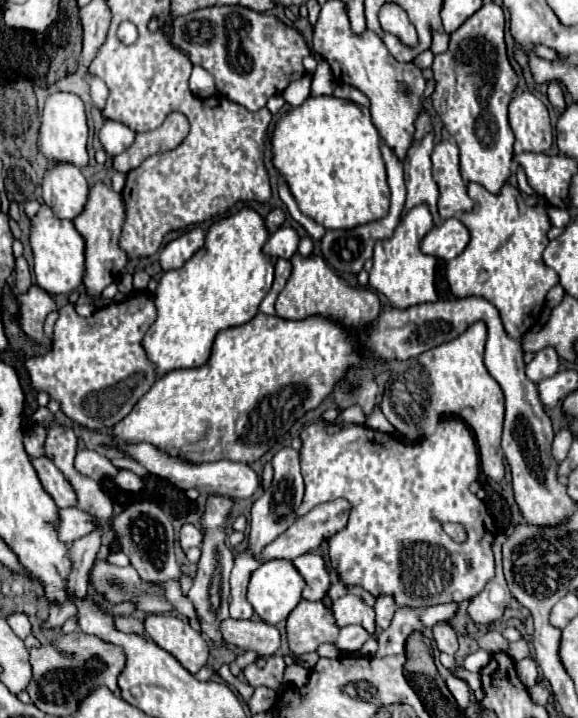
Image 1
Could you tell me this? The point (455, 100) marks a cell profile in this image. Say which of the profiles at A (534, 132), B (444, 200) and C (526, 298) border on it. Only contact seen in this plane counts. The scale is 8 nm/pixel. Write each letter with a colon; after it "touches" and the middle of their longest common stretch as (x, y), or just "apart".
A: touches (509, 123)
B: touches (458, 160)
C: touches (486, 188)

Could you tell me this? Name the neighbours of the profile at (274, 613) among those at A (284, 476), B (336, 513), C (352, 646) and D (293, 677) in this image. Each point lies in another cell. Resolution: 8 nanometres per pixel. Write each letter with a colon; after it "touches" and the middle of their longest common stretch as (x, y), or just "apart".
A: touches (246, 591)
B: touches (277, 558)
C: apart
D: apart

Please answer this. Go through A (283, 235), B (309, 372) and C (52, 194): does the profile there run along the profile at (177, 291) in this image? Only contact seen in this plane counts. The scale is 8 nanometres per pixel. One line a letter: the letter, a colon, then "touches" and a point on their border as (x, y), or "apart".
A: touches (263, 247)
B: touches (210, 350)
C: apart

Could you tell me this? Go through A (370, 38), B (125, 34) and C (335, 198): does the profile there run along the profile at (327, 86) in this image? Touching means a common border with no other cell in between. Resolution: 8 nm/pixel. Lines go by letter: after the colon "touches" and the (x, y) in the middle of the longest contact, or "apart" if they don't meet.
A: touches (328, 65)
B: apart
C: touches (321, 95)

